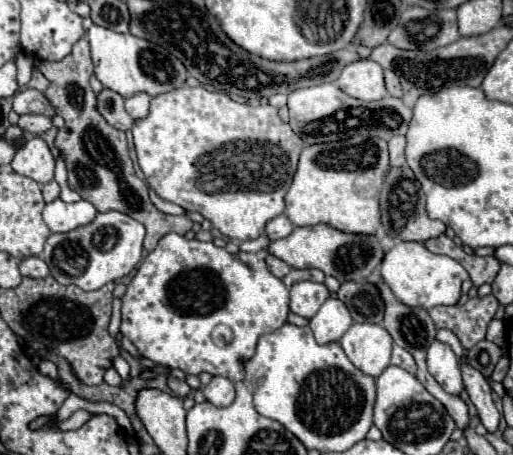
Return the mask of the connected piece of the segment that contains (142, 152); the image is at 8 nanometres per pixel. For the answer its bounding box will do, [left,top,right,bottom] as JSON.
[133,87,303,239]

